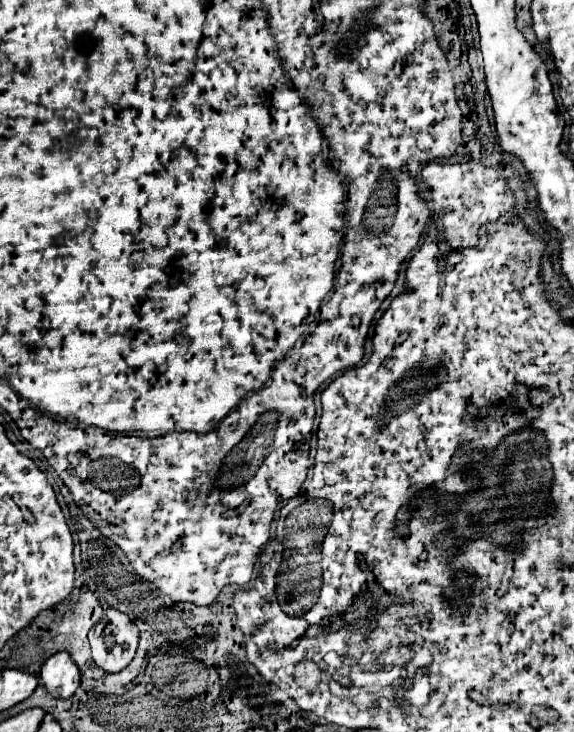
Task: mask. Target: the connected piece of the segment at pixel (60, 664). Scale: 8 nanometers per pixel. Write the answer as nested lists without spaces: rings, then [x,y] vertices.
[[[68,651],[54,653],[40,669],[42,685],[56,699],[68,699],[80,687],[80,669]]]

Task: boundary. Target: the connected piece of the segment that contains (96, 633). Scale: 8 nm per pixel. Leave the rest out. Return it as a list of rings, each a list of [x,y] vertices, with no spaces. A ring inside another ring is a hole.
[[[106,609],[98,625],[88,633],[94,663],[110,673],[122,671],[134,659],[138,637],[140,631],[126,613]]]

